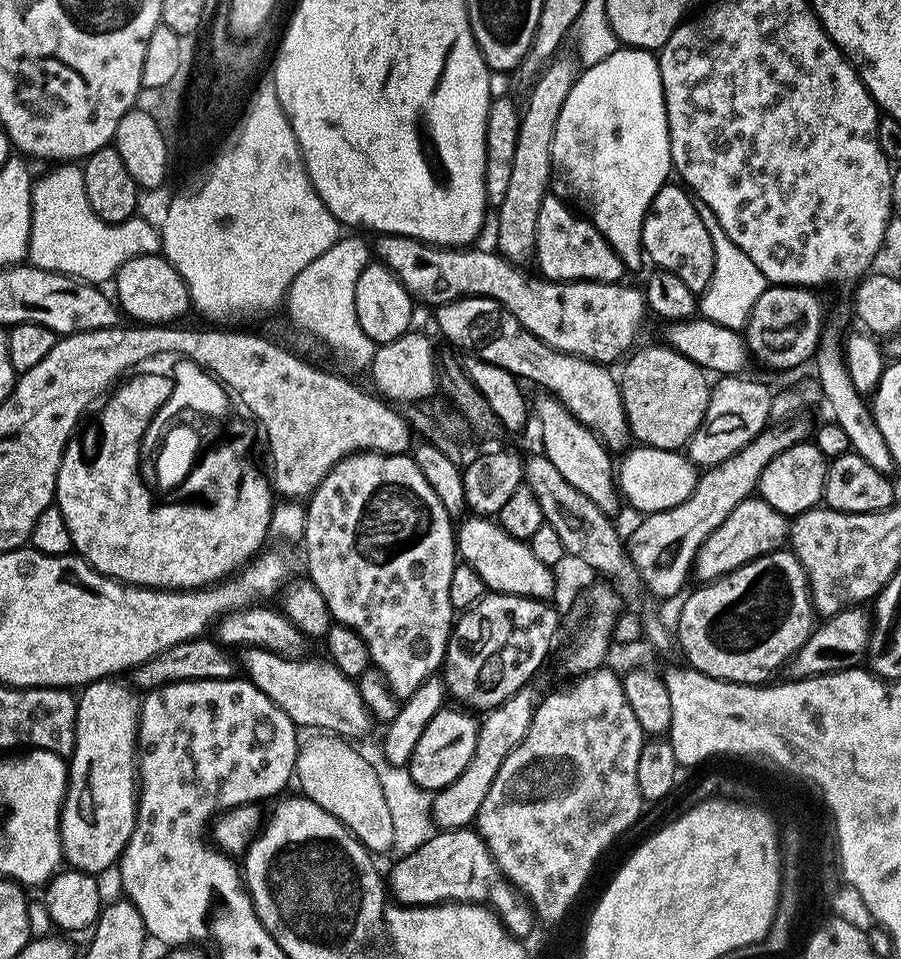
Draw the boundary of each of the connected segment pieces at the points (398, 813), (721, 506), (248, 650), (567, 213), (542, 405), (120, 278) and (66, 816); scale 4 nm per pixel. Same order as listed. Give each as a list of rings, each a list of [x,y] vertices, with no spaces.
[[[364,738],[359,741],[357,748],[362,758],[370,763],[372,769],[378,774],[379,784],[382,786],[382,794],[385,795],[386,806],[389,807],[390,816],[394,825],[394,842],[391,849],[398,856],[413,853],[418,846],[424,845],[430,837],[436,833],[435,820],[432,817],[434,794],[431,791],[418,786],[407,767],[396,767],[389,764],[384,757],[384,747],[376,739]]]
[[[804,418],[790,419],[763,428],[747,446],[738,450],[738,454],[707,469],[699,477],[694,494],[690,494],[686,502],[670,510],[647,513],[641,519],[644,521],[626,536],[628,557],[638,569],[647,591],[649,588],[656,596],[679,597],[685,591],[684,583],[687,582],[688,576],[690,580],[690,573],[693,571],[702,542],[706,542],[708,535],[718,530],[718,526],[722,526],[726,518],[730,518],[738,502],[749,499],[759,489],[762,470],[766,470],[766,466],[774,462],[778,454],[796,444],[805,443],[809,436],[810,428],[808,432],[808,424]]]
[[[251,646],[245,647],[243,652],[242,668],[248,671],[245,672],[247,679],[301,729],[316,728],[312,730],[323,730],[341,738],[364,738],[371,733],[368,731],[374,727],[374,721],[366,702],[362,702],[357,681],[342,674],[342,670],[335,668],[327,659],[304,660],[280,656],[270,649]]]
[[[555,194],[545,197],[538,218],[534,255],[534,264],[540,267],[539,275],[553,282],[595,280],[601,284],[614,284],[623,281],[626,275],[624,261],[592,225],[592,221],[580,216],[575,216]]]
[[[540,394],[534,400],[534,416],[540,419],[540,440],[544,443],[543,455],[556,468],[556,474],[561,476],[570,486],[582,490],[590,502],[594,502],[606,513],[615,513],[615,508],[622,504],[618,495],[618,484],[614,479],[614,460],[611,460],[609,449],[605,447],[599,436],[586,425],[580,424],[570,410],[561,404],[557,397],[551,394]]]
[[[163,255],[138,256],[133,260],[126,262],[117,270],[114,277],[114,285],[116,284],[116,296],[114,292],[114,300],[118,305],[119,311],[124,312],[128,316],[133,316],[133,321],[139,322],[144,326],[172,326],[177,323],[179,316],[184,316],[190,312],[190,301],[188,298],[188,287],[186,282],[178,274],[178,270],[174,270],[174,266],[170,261],[165,260]]]
[[[105,678],[95,680],[93,684],[83,685],[79,693],[76,706],[76,746],[72,751],[68,766],[68,788],[64,792],[64,805],[60,811],[60,845],[64,850],[63,859],[68,860],[73,869],[78,872],[91,872],[101,874],[108,867],[115,865],[119,861],[120,855],[124,853],[124,848],[130,842],[130,834],[134,834],[134,822],[136,821],[136,802],[138,799],[138,741],[140,738],[140,707],[142,696],[131,683],[125,682],[120,678]]]

